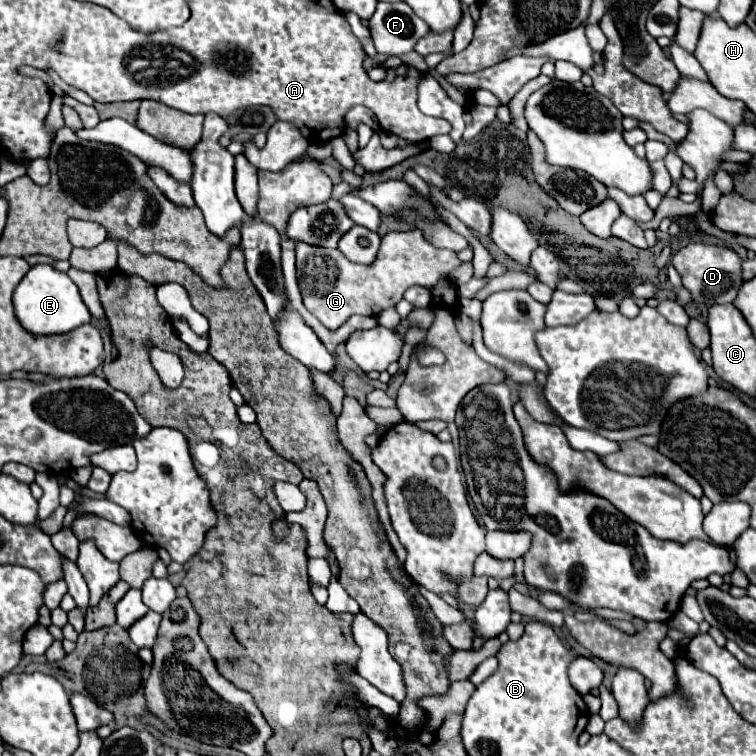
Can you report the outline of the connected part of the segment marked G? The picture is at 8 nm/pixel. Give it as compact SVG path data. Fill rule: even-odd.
M422 229L406 233L386 233L382 237L374 263L362 265L348 261L338 249L310 247L296 243L296 277L302 293L304 307L318 317L328 329L338 329L352 315L378 315L402 299L404 291L412 285L434 287L440 277L450 275L460 265L460 259L450 249L438 249L426 241Z

